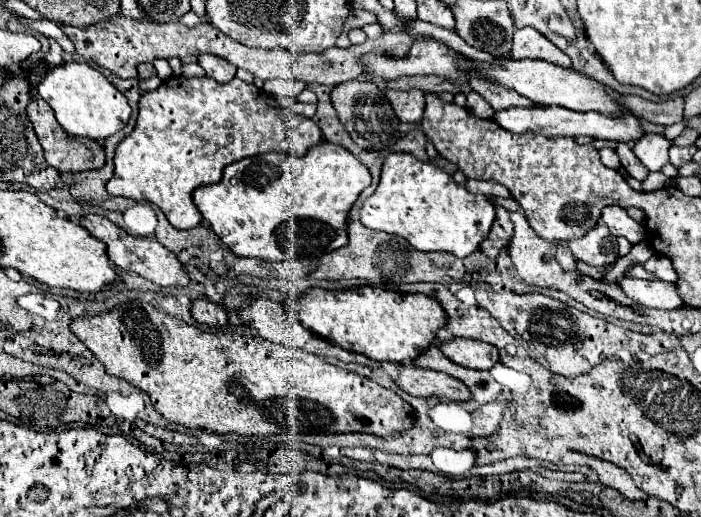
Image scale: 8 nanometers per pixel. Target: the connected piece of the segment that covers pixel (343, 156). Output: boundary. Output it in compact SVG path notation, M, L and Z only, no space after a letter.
M322 141L302 157L262 153L240 159L224 169L218 183L198 187L194 205L232 253L286 261L292 257L320 257L346 245L348 211L368 185L368 167L344 147Z

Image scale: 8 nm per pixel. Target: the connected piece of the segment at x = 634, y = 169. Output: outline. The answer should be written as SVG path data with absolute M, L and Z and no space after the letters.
M618 143L616 153L618 153L618 157L620 157L622 167L624 167L624 169L634 177L634 179L642 181L642 179L648 175L648 169L646 169L638 159L636 159L636 155L632 153L632 149L630 149L628 143Z

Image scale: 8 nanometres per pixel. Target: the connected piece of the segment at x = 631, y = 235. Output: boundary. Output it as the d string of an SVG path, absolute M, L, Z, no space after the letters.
M608 205L602 211L602 221L608 225L610 233L616 237L626 237L630 243L640 243L644 239L642 225L636 223L632 217L628 217L626 209L618 205Z

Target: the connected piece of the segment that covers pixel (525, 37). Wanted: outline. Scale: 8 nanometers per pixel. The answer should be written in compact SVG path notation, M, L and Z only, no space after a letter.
M534 27L516 29L510 55L516 57L516 59L542 59L542 61L548 61L548 63L564 65L564 67L568 67L572 63L570 57L564 51L560 51L552 41L548 41Z

